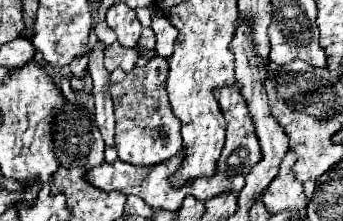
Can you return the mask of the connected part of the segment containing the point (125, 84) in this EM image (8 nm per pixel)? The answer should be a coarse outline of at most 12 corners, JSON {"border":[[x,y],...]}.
{"border":[[168,59],[110,73],[118,159],[156,165],[182,149]]}

